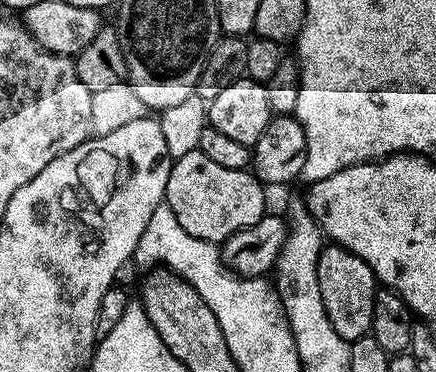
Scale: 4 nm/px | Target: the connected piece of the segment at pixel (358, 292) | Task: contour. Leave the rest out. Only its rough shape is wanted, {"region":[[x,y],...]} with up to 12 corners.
{"region":[[346,246],[319,254],[317,282],[333,330],[368,335],[373,269]]}

